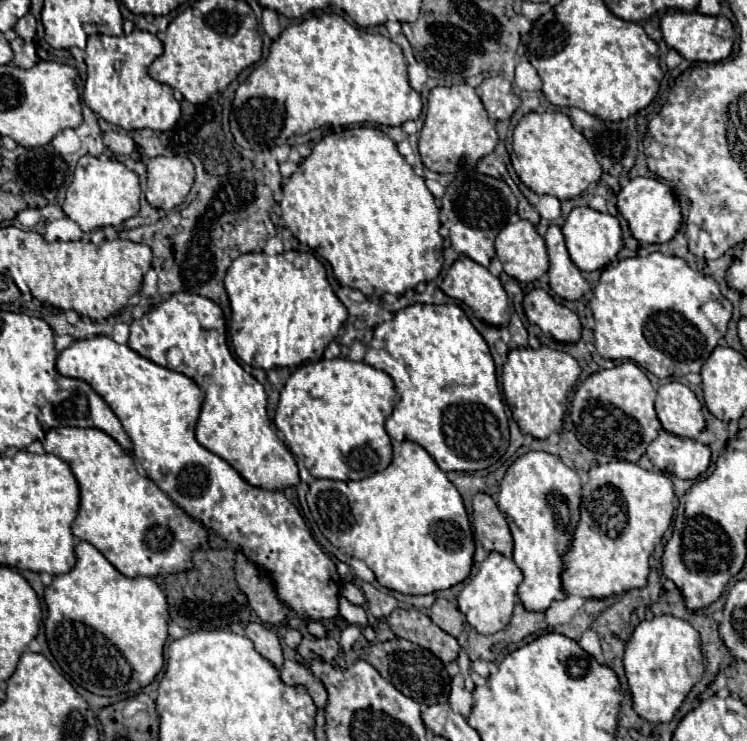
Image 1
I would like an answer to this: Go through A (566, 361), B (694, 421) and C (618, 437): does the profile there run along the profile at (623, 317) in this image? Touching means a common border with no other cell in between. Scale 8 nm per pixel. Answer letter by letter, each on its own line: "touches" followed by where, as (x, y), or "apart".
A: apart
B: touches (671, 379)
C: touches (632, 361)

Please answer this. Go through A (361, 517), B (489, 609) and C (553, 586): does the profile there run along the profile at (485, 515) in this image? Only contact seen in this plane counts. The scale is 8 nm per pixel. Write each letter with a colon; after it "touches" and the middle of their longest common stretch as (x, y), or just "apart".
A: touches (472, 532)
B: touches (501, 553)
C: touches (507, 524)

